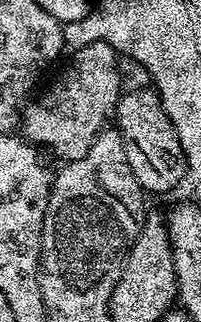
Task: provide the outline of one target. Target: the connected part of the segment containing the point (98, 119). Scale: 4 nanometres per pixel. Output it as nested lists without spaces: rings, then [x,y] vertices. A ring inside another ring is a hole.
[[[94,42],[82,46],[70,56],[71,63],[64,68],[63,75],[52,84],[51,91],[47,94],[47,102],[28,101],[21,111],[22,137],[40,148],[46,148],[52,155],[55,153],[57,157],[63,158],[59,160],[64,163],[81,160],[81,156],[89,152],[93,140],[97,140],[97,136],[114,115],[121,97],[121,58],[109,43]]]

